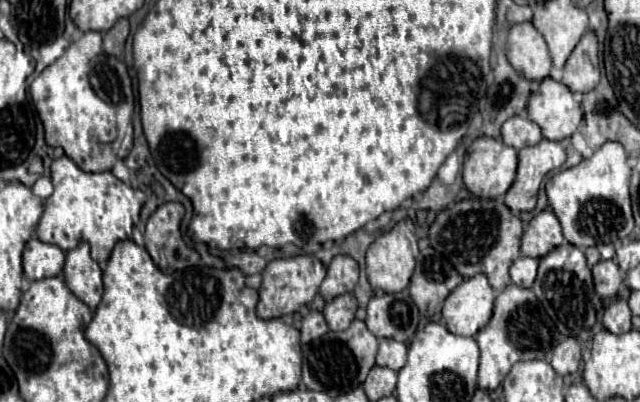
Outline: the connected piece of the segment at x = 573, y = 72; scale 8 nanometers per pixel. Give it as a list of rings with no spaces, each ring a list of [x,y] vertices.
[[[593,31],[585,33],[563,69],[563,83],[571,91],[587,93],[599,83],[599,59],[597,59],[597,37]]]

